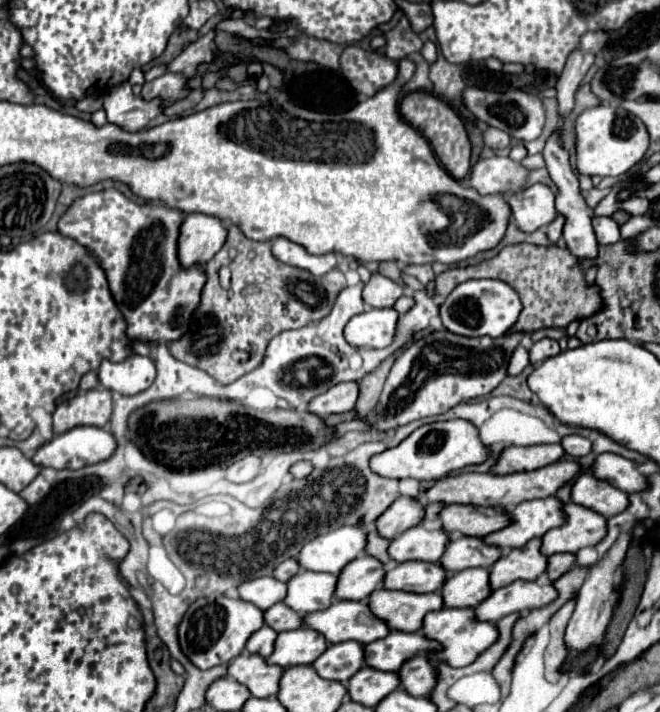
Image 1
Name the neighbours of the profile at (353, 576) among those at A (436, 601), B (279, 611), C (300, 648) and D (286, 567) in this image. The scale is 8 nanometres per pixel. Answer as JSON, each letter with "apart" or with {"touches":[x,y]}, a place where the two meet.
{"A":{"touches":[372,592]},"B":"apart","C":"apart","D":"apart"}

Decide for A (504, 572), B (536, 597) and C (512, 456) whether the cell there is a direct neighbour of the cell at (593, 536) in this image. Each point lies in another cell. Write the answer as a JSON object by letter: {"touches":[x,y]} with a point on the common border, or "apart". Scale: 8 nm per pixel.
{"A":{"touches":[542,549]},"B":"apart","C":"apart"}

